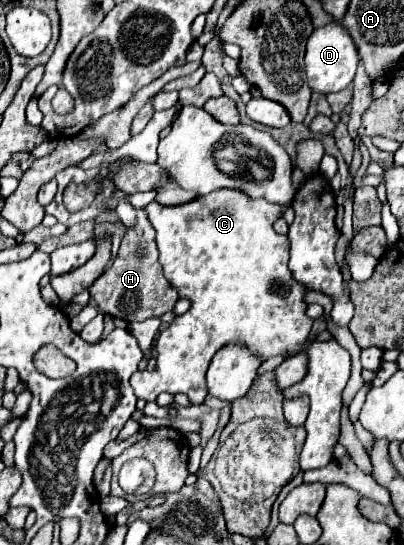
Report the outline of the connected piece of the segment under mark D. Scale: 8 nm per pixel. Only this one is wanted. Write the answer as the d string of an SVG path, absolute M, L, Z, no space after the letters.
M329 22L321 28L315 28L313 34L307 40L307 54L305 54L305 68L307 68L307 80L313 92L329 94L329 92L339 92L347 88L353 82L355 70L359 64L357 48L349 32L345 32L343 24L339 22Z

